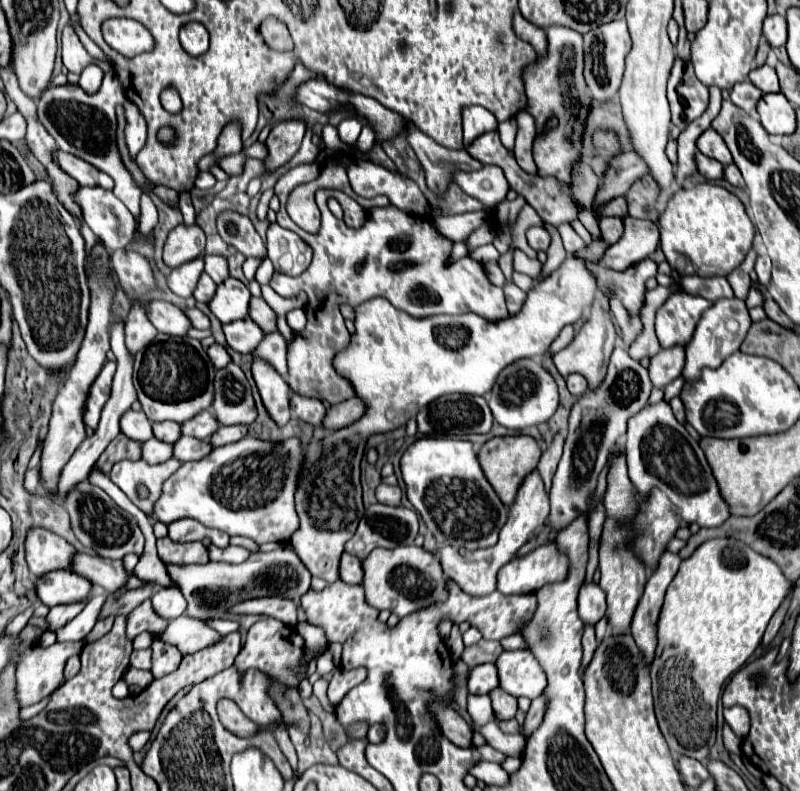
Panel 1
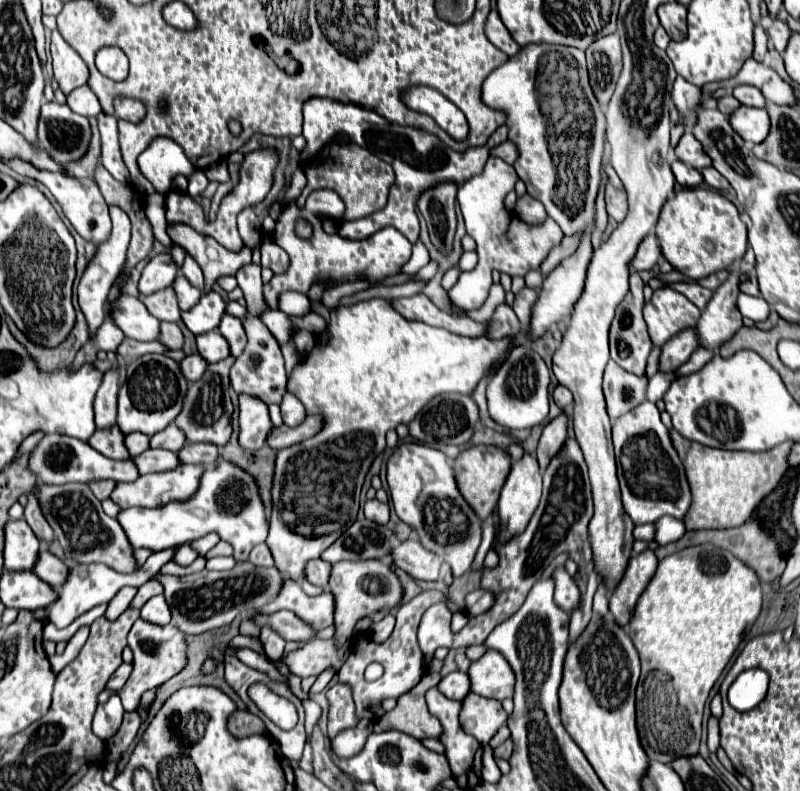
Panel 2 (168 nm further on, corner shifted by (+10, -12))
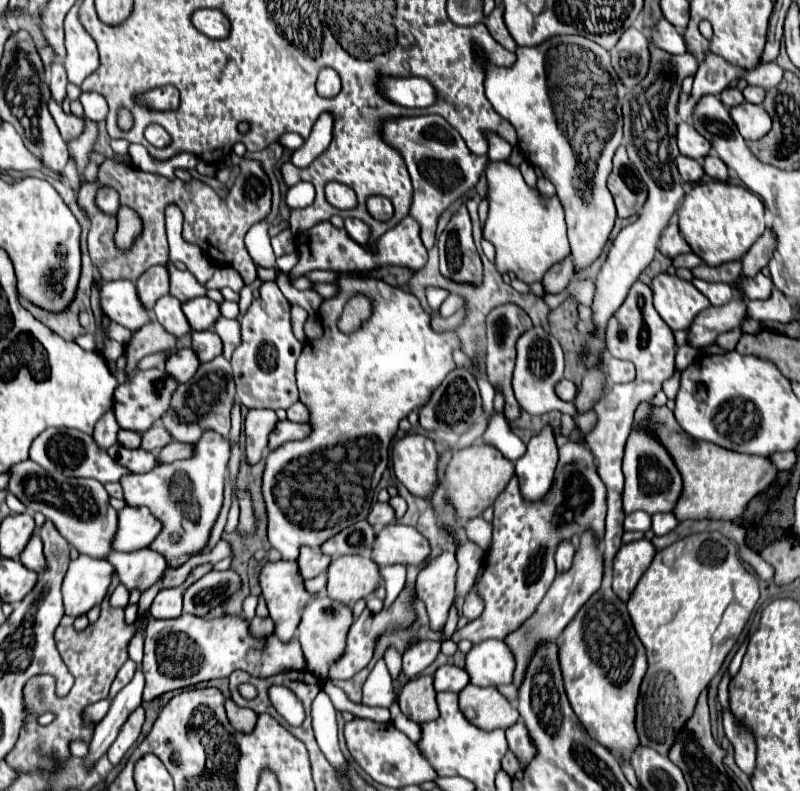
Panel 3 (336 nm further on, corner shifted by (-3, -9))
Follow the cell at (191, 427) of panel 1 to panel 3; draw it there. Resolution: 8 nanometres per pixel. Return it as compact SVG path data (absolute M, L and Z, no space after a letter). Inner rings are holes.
M153 425L149 431L145 431L141 435L143 443L141 443L141 449L147 449L147 451L153 451L153 453L159 453L167 443L171 443L171 433L167 433L167 429L163 425Z

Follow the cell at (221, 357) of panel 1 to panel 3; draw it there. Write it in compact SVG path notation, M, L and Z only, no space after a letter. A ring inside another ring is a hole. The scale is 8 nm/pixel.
M181 349L181 351L173 353L169 357L169 361L165 363L167 373L171 377L175 377L179 383L187 383L195 375L195 371L199 369L199 365L201 363L195 357L195 351L191 351L191 349Z

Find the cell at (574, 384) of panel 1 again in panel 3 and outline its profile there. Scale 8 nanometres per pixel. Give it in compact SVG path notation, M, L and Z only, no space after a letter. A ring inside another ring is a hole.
M563 379L555 389L563 401L573 401L577 395L577 385L573 381L567 381L567 379Z

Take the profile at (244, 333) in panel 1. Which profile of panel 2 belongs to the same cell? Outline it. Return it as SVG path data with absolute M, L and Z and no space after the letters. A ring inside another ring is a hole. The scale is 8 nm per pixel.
M216 330L208 332L208 334L196 336L196 346L198 346L198 354L206 362L218 362L218 360L222 360L222 358L228 356L226 340Z

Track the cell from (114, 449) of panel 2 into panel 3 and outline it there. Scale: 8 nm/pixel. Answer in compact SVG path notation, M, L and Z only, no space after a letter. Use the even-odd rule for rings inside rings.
M119 443L111 445L107 453L133 473L147 473L159 465L159 457L155 453L143 451L143 449L125 449L125 447L119 447Z

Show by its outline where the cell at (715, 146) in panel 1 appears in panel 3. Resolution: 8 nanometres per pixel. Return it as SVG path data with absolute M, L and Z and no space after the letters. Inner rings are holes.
M679 123L677 145L685 157L691 157L695 161L703 161L711 153L711 145L707 143L707 139L703 139L703 135L699 135L689 123Z

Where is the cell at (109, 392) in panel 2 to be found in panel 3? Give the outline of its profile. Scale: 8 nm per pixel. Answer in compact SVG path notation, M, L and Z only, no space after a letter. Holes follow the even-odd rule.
M113 407L103 415L103 419L99 419L99 423L95 425L95 441L99 447L109 449L113 443L117 443L117 433L119 433L119 423L115 419Z

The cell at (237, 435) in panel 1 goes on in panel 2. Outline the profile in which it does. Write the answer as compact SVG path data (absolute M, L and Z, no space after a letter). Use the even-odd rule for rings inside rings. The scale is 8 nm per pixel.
M184 444L182 450L178 450L180 464L202 464L210 466L218 460L218 448L210 444Z

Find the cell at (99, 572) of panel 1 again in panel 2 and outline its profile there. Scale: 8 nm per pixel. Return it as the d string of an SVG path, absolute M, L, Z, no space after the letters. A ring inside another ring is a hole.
M44 546L40 548L38 558L36 558L36 564L32 568L32 572L40 580L44 580L46 584L58 588L66 580L66 570L68 570L66 564L62 560L58 560L48 548L44 548Z

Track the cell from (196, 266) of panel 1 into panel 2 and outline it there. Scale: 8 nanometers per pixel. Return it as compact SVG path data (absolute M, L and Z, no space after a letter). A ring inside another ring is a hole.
M170 288L146 296L144 306L160 322L180 322L180 308L174 298L174 290L170 290Z

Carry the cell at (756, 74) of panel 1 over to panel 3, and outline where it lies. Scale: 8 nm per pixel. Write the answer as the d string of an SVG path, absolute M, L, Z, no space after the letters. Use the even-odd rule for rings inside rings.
M747 85L747 87L743 89L743 95L745 95L745 101L761 105L761 103L763 103L763 99L765 99L765 89L763 89L763 87L753 87L753 85Z

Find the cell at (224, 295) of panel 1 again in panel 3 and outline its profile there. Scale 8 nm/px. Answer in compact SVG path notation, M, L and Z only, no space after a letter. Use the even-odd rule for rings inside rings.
M197 297L197 299L183 303L183 313L193 331L211 329L211 323L215 323L215 319L221 317L219 303L209 297Z

